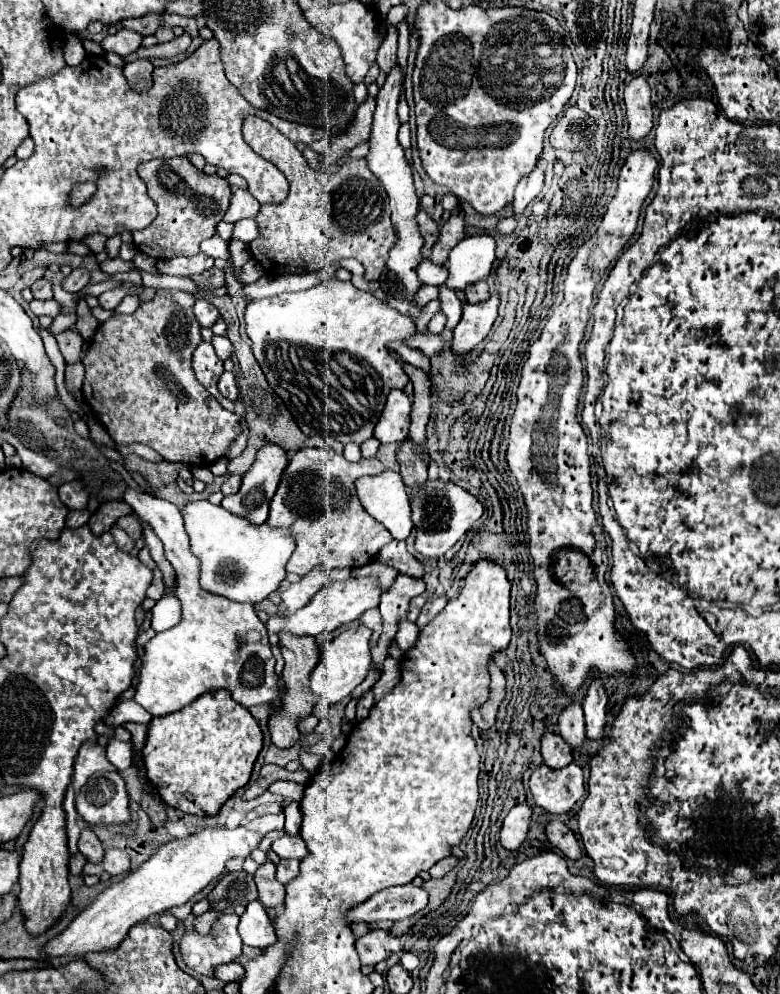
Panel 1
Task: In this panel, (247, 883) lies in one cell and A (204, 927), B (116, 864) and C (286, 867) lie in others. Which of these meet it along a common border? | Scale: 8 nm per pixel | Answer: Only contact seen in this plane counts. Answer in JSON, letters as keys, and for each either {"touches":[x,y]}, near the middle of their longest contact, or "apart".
{"A":{"touches":[215,910]},"B":"apart","C":"apart"}

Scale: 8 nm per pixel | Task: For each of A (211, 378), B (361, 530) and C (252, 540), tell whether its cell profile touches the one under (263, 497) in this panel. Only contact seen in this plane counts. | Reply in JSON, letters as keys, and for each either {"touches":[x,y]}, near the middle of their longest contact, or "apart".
{"A":"apart","B":{"touches":[276,489]},"C":{"touches":[241,516]}}

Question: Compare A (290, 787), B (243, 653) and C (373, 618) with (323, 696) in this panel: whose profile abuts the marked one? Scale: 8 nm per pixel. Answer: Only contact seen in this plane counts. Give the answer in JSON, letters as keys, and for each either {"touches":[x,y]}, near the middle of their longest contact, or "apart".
{"A":"apart","B":"apart","C":{"touches":[371,633]}}

